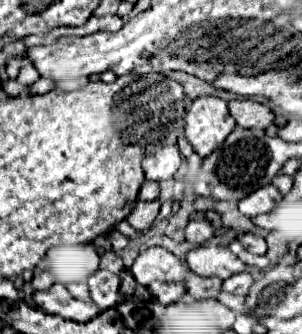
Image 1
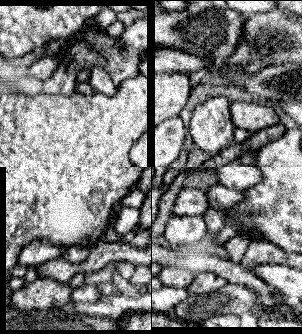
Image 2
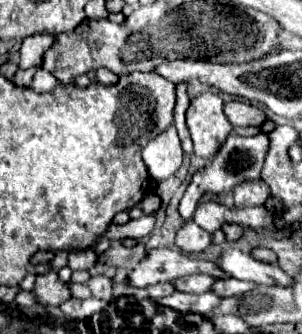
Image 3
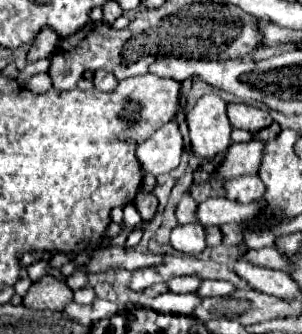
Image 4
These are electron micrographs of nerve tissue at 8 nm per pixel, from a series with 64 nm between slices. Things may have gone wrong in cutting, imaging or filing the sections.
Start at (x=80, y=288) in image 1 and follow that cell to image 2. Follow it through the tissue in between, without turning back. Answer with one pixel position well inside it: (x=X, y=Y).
(x=86, y=294)

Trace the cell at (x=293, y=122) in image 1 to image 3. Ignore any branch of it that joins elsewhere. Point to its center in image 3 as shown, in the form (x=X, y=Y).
(x=277, y=173)

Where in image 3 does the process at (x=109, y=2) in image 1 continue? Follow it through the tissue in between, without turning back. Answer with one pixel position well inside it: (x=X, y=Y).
(x=96, y=10)

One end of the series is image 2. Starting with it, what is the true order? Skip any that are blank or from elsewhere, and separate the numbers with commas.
2, 4, 3, 1

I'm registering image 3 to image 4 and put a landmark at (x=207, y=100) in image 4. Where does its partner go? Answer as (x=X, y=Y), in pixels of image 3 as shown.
(x=205, y=97)

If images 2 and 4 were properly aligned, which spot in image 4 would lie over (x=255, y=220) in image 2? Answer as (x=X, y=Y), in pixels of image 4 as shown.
(x=253, y=227)

